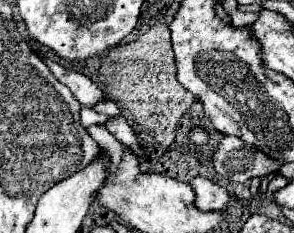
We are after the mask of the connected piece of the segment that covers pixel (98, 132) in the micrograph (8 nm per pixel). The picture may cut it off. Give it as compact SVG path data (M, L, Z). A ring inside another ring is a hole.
M93 125L88 127L87 131L98 145L109 153L111 158L110 172L115 175L122 155L124 151L127 151L127 147L122 145L105 126Z

